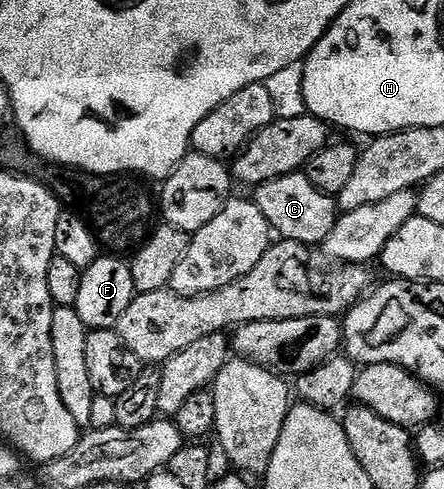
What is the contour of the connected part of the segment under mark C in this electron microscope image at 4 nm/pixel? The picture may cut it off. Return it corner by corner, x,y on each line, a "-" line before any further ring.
305,173
284,175
270,183
262,183
256,188
255,202
259,213
267,217
270,228
276,234
278,231
282,240
298,244
302,248
323,244
335,229
339,218
338,200
315,189

